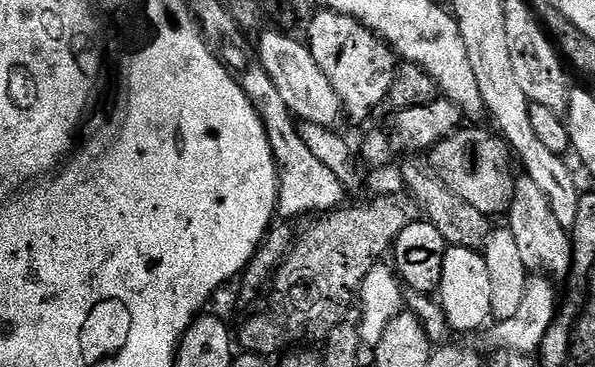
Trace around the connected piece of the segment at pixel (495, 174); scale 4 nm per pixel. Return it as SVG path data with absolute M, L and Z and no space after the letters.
M460 128L440 140L428 154L428 162L448 189L456 192L460 200L468 200L472 208L480 208L488 216L505 215L510 208L516 189L516 158L511 146L493 129L466 130Z

